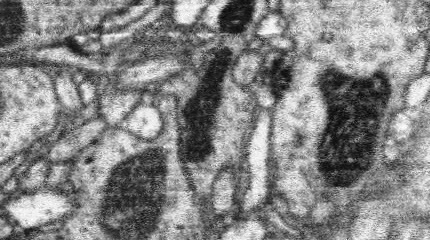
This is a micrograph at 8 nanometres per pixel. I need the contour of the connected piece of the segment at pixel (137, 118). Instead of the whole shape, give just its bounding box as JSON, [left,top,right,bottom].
[123,101,163,140]

